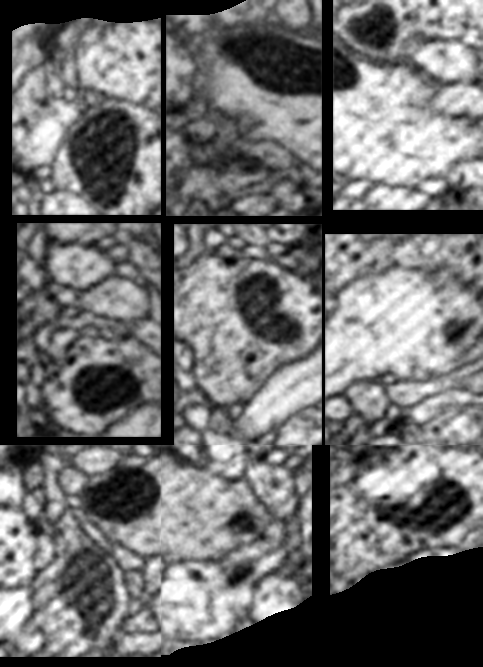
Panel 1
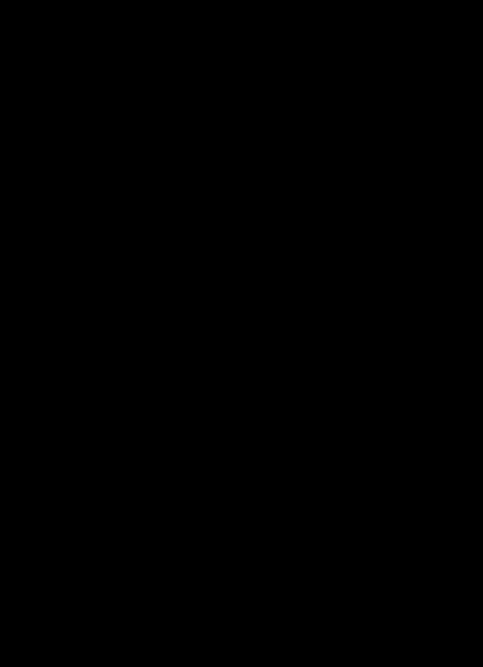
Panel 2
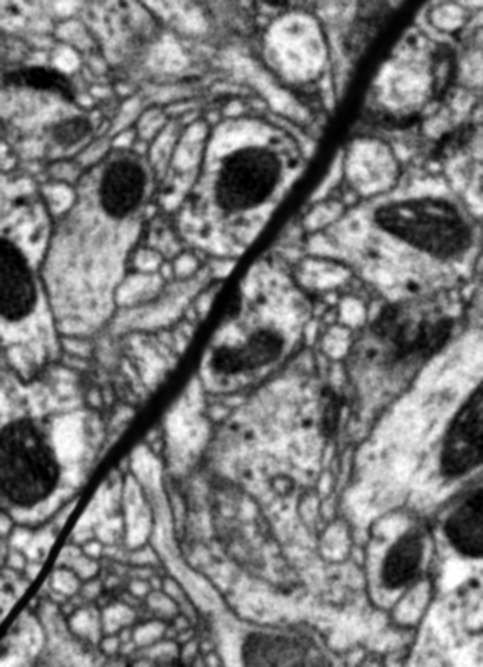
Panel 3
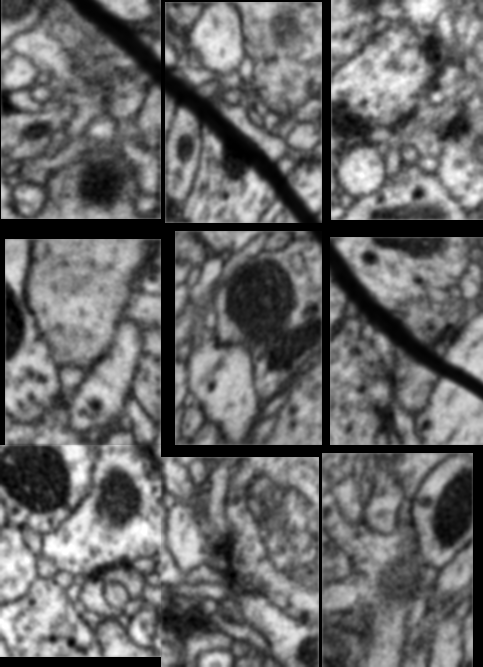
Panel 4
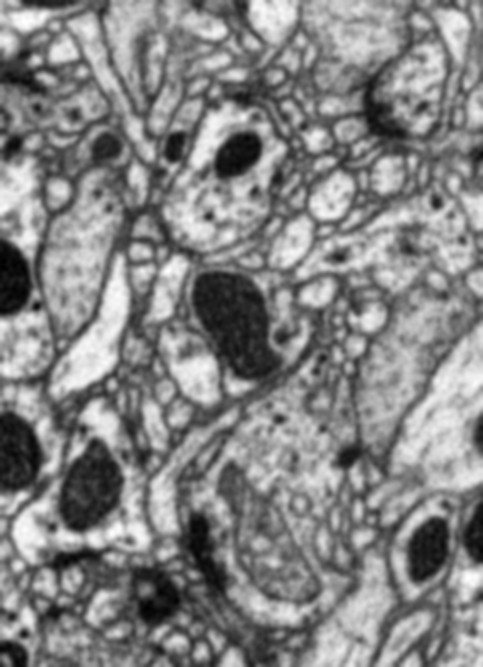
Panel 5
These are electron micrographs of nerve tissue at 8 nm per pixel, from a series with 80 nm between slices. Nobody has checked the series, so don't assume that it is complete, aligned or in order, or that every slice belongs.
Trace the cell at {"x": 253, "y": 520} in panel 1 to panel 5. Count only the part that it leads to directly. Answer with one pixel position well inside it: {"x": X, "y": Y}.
{"x": 80, "y": 240}

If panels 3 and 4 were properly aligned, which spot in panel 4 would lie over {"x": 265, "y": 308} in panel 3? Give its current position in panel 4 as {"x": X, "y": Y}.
{"x": 312, "y": 290}

